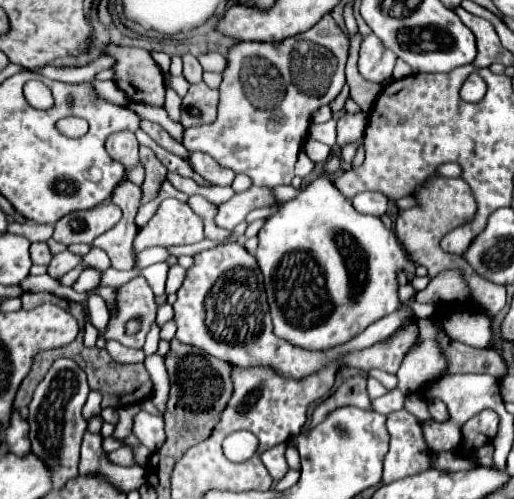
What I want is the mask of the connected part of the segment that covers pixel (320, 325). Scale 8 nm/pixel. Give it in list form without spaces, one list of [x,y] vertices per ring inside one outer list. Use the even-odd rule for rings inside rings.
[[[321,175],[317,177],[315,181],[311,181],[305,189],[299,191],[299,195],[293,199],[293,201],[287,201],[285,205],[279,207],[279,211],[275,215],[271,215],[265,225],[261,227],[259,231],[259,247],[257,247],[257,253],[255,253],[257,261],[259,261],[259,267],[263,271],[263,277],[265,277],[265,293],[267,293],[267,301],[269,301],[269,307],[271,307],[271,317],[273,317],[273,325],[275,325],[275,333],[287,341],[291,341],[293,345],[299,345],[303,349],[315,349],[315,351],[325,351],[325,349],[331,349],[335,345],[343,345],[347,343],[349,339],[353,339],[355,335],[359,335],[365,327],[369,327],[371,323],[379,321],[381,317],[393,313],[399,305],[399,297],[397,297],[397,271],[403,269],[403,271],[413,271],[413,263],[407,259],[407,253],[405,249],[399,245],[395,233],[391,229],[385,229],[385,225],[381,223],[379,217],[375,215],[367,215],[367,213],[359,213],[351,199],[343,197],[343,193],[339,193],[339,189],[335,187],[333,179],[327,177],[327,175]]]

